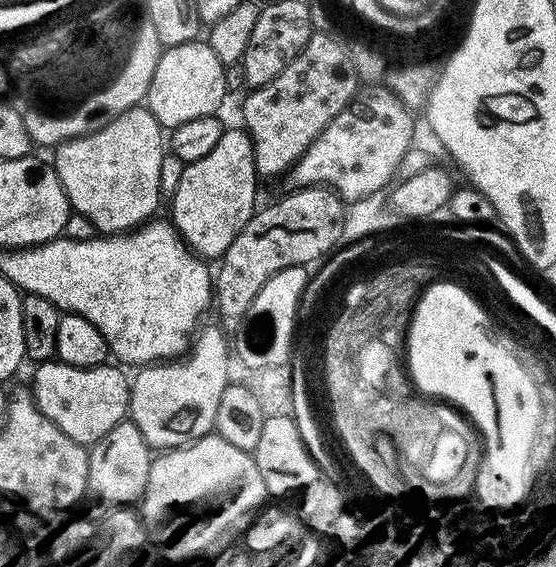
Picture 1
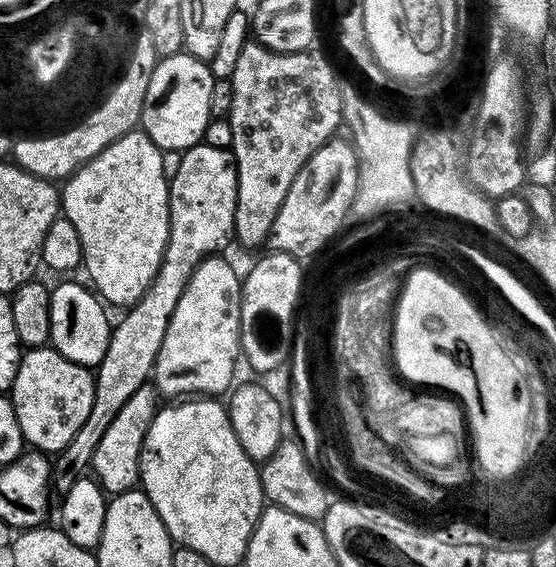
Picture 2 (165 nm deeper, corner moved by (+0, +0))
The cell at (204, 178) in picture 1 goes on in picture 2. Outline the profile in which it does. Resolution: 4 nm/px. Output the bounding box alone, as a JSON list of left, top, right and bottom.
[52,143,238,494]

